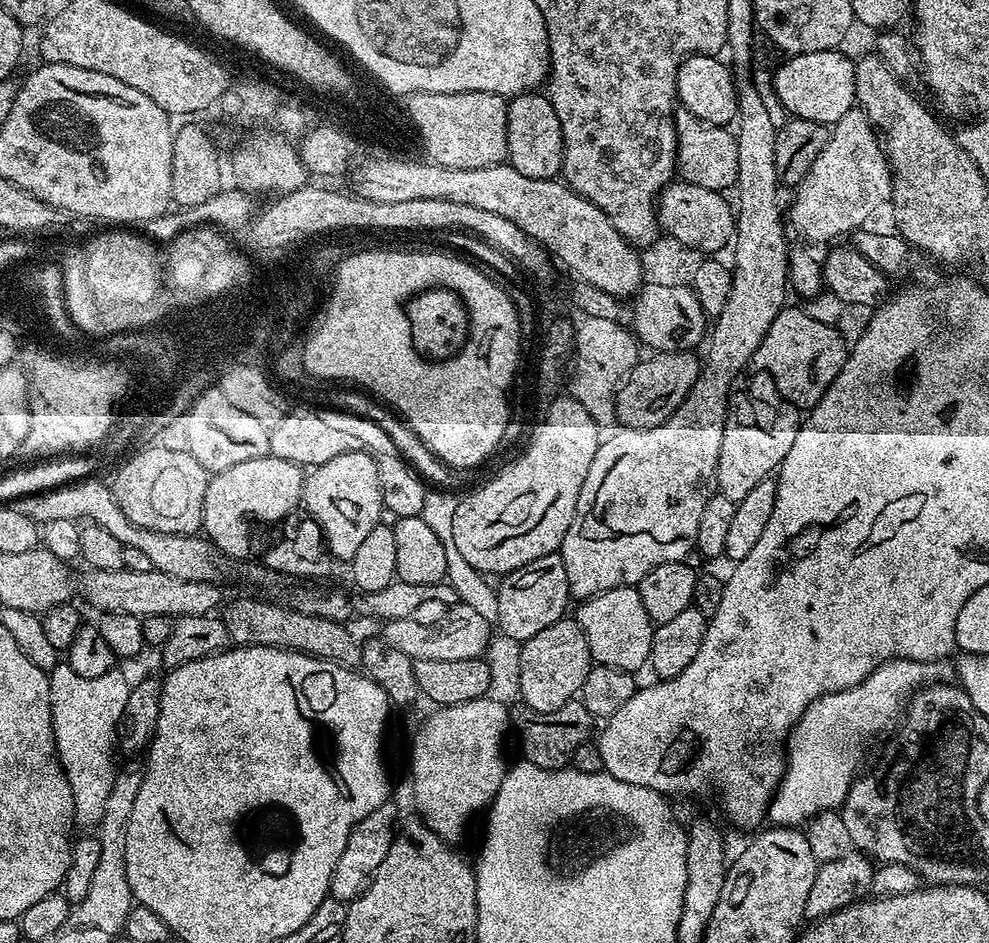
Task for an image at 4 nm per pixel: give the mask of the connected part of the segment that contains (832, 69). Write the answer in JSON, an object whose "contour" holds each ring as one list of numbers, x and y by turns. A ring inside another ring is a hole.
{"contour":[[840,50,798,52,787,57,780,69,775,70,772,84,789,117,810,119,831,126,857,103,856,66,853,57,843,56]]}

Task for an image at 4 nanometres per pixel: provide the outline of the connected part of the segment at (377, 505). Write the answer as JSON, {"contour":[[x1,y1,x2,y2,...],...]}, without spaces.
{"contour":[[365,452,338,454,338,458,330,458,330,462,322,462,322,466,311,469,304,478,302,504,308,507,309,514,313,516,309,517,322,530,327,551,337,561,352,561,366,534,381,523,380,512,385,511,374,458]]}

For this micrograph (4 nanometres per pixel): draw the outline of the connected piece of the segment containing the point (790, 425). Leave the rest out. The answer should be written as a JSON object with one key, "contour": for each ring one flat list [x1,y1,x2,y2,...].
{"contour":[[733,387,728,396,726,426,716,471,719,495,730,498,735,504,746,498,758,482,769,479,779,469,786,454,790,454,790,446,794,446,794,438,798,438,802,423,801,409,787,402,771,404,768,400,759,400,740,387]]}

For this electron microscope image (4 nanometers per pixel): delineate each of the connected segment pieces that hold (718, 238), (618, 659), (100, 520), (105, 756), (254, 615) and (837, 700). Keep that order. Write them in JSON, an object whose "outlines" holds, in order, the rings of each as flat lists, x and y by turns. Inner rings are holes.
{"outlines":[[[672,182,664,188,658,197,656,204,656,218,659,220,659,227,665,233,678,243,687,248,693,248,694,251,705,254,716,254,719,248,729,247,736,231,736,218,734,215,733,205,724,201,725,197,714,190,706,190,706,186,694,186,683,182]],[[639,587,606,590,601,596,583,601,579,607,578,622,586,634,586,642,596,664,614,666,633,674,648,664,654,625,650,614,646,614,646,606,642,606]],[[81,478,69,482,63,487,42,491,33,499,30,515,39,525,46,522,59,522,63,519,87,522,106,530,111,537,116,538,125,548,135,546,150,558,153,569,162,574,170,574,170,578,182,578,186,582,206,582,216,584,220,576,220,560,222,553,212,545,211,540,203,535,179,536,178,534,162,534,154,530,146,530,142,526,134,526,130,518,118,506,116,496,111,487,100,480]],[[64,662,57,663,48,677,56,757,66,774,66,782,70,782,74,810,80,808,80,816,102,818,114,775,112,744,114,748,117,725,126,707,124,684,128,680,129,677,120,670,101,674,98,678,82,678,82,674,74,674],[92,724,100,724,100,732,96,732]],[[244,596,222,612,222,619,233,645,257,644,275,648,293,648,307,656,320,656,323,660,335,660,345,666,360,664,361,645,344,629,338,620,302,614,295,606,271,604,268,600,255,600]],[[893,658,878,665,861,684,855,684,841,692,827,692,814,701,788,733,787,767,784,770,784,777,780,779,780,787,772,797,767,819,776,826,804,826,816,819,819,814,835,810,837,801,846,797,844,790,847,788,848,777,856,766,856,760,859,760,860,746,864,738,874,730,884,728,885,724,892,720,892,716,896,714,897,704,903,700,909,686,921,681,927,686,932,684,937,679,936,668,937,665,932,662]]]}

